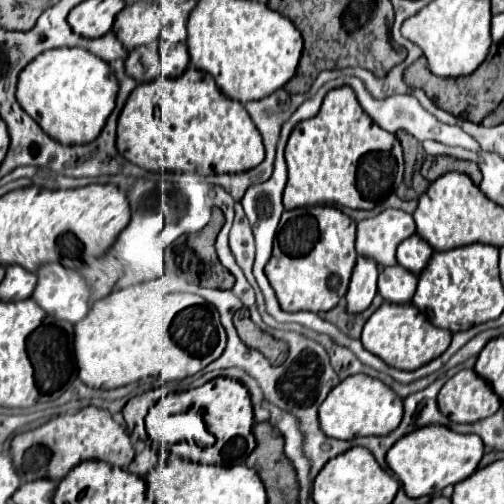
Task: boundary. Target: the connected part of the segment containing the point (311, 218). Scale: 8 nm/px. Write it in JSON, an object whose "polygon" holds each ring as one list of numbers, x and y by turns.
{"polygon":[[316,205,284,211,274,239,266,277,284,311,330,311,346,295,350,273,356,263,356,223,336,207]]}

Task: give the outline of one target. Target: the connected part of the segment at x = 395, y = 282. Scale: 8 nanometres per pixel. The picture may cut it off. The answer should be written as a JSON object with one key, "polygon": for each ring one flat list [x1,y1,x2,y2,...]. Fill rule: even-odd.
{"polygon":[[394,265,394,267,380,267,378,277,378,295,384,297,388,303,410,303,410,297,416,291,416,275,408,269]]}

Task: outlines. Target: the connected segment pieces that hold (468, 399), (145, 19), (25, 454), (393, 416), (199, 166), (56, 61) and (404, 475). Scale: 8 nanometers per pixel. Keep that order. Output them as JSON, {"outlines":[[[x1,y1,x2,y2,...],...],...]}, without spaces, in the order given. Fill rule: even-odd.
{"outlines":[[[464,369,450,377,438,393,440,411,454,423,472,423,494,415,500,399,474,371]],[[136,1,132,5,126,5,116,15,112,31,126,51,152,43,156,31,160,35,162,23,156,11,158,11,158,5,154,1]],[[84,407,74,415,58,415,32,431,14,435,10,441,10,453,22,483,36,479,60,481,72,467,88,459,106,461,112,467,126,467,134,459,134,445,128,431,112,421,108,411,98,407]],[[352,375,340,381,318,409,318,423,324,435,334,439,354,439,364,435,388,435,402,421,402,399,390,387,368,375]],[[194,67,178,79,162,77,138,85,118,117,116,135,118,153,146,171,242,173,264,161,262,137,244,105,224,97,212,75]],[[78,47,40,53,24,67,16,87,16,101,20,107,36,119,46,135,52,135,52,139,58,139,58,143,64,145,84,145,94,141,114,109,116,95,118,79,112,75,110,65]],[[442,425,420,427,408,437,396,441,386,455,386,463,402,483,408,497,424,497,442,491,448,485,456,485,472,475,484,455,484,445,478,435,460,435]]]}

